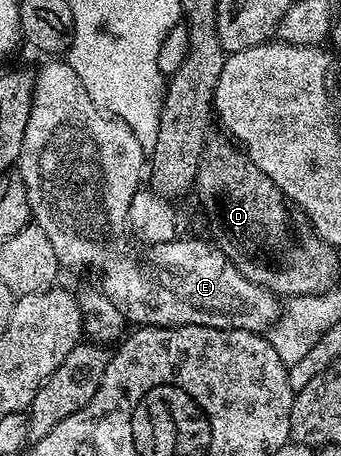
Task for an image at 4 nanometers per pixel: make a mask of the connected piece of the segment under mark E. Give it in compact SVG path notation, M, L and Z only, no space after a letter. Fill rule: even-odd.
M47 58L43 65L40 66L39 72L34 73L35 89L33 90L33 98L31 99L31 109L29 110L29 123L25 126L25 134L23 135L23 145L21 146L21 154L19 155L19 163L17 165L18 179L23 181L25 190L27 191L27 207L29 216L33 223L41 230L45 230L45 234L49 237L49 243L53 245L53 254L57 254L60 265L64 269L67 268L96 268L97 271L103 272L103 280L107 283L106 291L109 293L116 306L123 312L124 317L128 321L132 320L132 325L146 326L149 328L176 328L177 326L185 326L186 324L196 324L197 326L213 326L214 328L232 328L233 330L245 330L246 332L266 333L271 325L279 319L281 311L280 303L277 301L275 293L265 290L261 286L257 286L253 282L249 282L249 278L245 278L238 270L229 262L229 258L214 243L206 244L203 240L183 240L184 238L176 238L169 244L153 244L150 245L149 252L152 256L135 257L131 252L123 252L122 236L123 228L128 227L127 215L129 214L129 206L133 202L133 194L140 191L139 175L145 172L145 148L144 145L137 142L137 138L133 134L133 130L129 130L129 126L124 120L114 119L103 113L93 102L93 98L89 98L89 94L85 90L85 86L81 86L81 78L77 78L77 70L73 70L73 66L63 58Z

